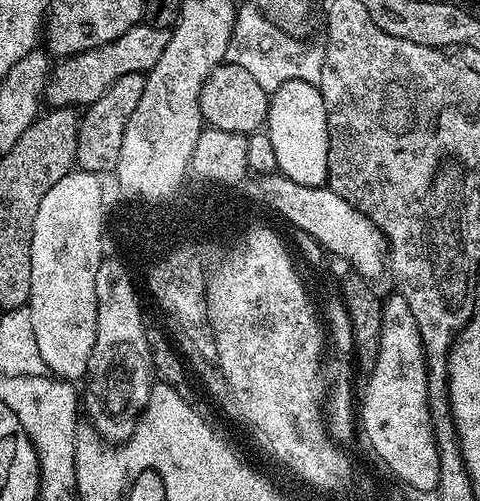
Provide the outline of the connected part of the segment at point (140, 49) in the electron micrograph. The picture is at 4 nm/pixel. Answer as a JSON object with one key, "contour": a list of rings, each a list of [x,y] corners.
{"contour":[[[140,23],[129,27],[129,31],[113,39],[113,43],[105,43],[84,53],[62,58],[51,70],[45,90],[46,104],[48,101],[48,106],[57,109],[91,105],[97,99],[101,99],[101,95],[105,95],[105,91],[109,91],[109,87],[113,87],[117,79],[121,79],[121,75],[146,74],[152,69],[161,58],[161,53],[165,51],[168,36],[166,29]]]}

